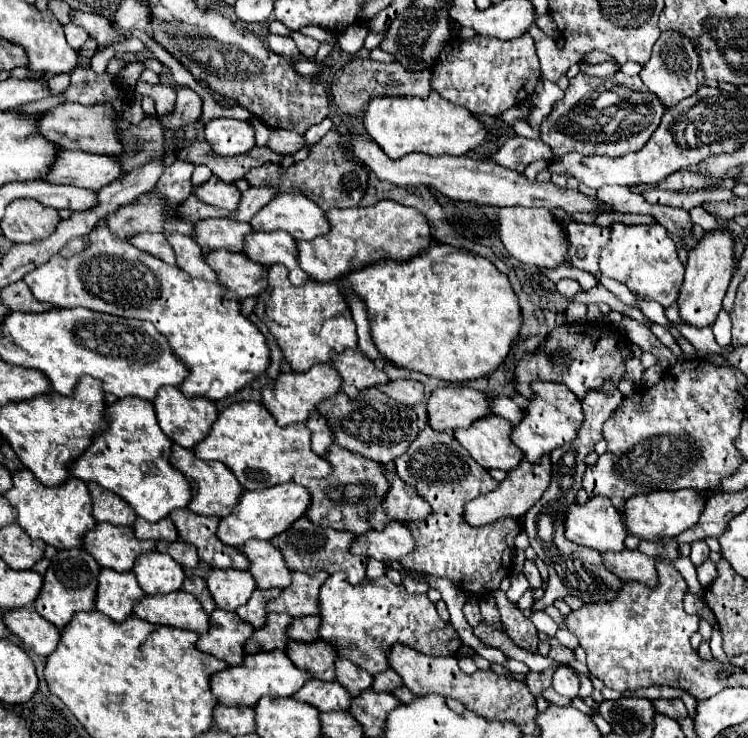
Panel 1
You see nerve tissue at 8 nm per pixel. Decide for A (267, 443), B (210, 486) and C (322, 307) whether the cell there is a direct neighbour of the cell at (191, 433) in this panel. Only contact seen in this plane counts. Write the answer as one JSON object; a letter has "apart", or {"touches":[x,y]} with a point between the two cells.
{"A":{"touches":[208,431]},"B":{"touches":[181,446]},"C":"apart"}

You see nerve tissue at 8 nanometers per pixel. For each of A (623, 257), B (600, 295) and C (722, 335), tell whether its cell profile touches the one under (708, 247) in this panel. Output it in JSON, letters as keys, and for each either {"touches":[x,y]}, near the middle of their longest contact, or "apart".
{"A":{"touches":[681,284]},"B":"apart","C":{"touches":[716,319]}}

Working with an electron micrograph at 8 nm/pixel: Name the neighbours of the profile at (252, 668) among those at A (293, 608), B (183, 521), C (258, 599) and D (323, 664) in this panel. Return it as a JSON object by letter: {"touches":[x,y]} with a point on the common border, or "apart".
{"A":"apart","B":"apart","C":"apart","D":{"touches":[294,664]}}

